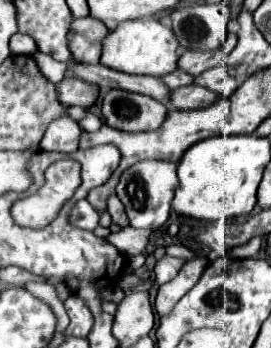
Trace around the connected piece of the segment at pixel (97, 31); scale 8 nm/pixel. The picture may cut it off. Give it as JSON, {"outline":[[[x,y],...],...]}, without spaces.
{"outline":[[[94,17],[76,19],[70,27],[68,47],[78,63],[98,63],[102,57],[102,41],[110,31]]]}

